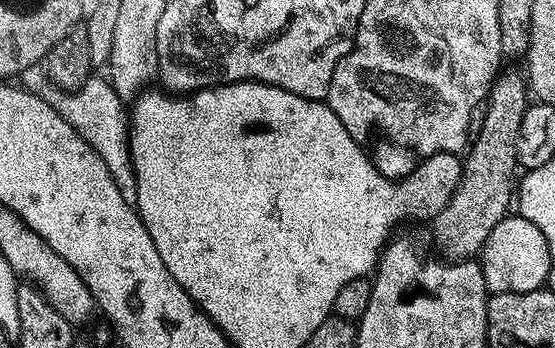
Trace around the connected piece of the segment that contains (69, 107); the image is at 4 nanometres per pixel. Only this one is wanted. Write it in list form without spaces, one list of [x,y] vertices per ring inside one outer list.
[[[41,64],[28,66],[20,76],[22,86],[26,91],[32,91],[42,101],[46,101],[57,113],[78,132],[84,141],[106,164],[106,169],[114,178],[114,183],[122,198],[130,204],[137,199],[137,179],[133,171],[132,154],[129,153],[128,125],[130,117],[126,103],[113,89],[109,80],[91,77],[78,91],[64,91],[54,85]]]

